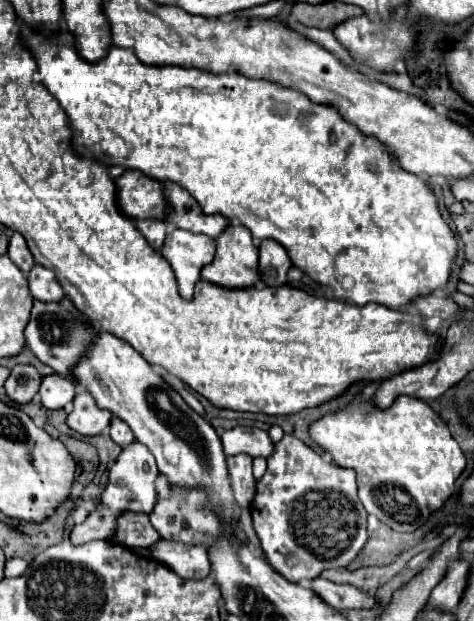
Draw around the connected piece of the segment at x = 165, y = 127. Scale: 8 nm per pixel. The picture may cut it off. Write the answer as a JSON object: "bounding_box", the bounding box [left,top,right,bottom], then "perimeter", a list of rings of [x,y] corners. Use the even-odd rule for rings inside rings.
{"bounding_box":[24,32,458,308],"perimeter":[[[30,32],[24,34],[26,46],[34,52],[38,74],[50,94],[62,104],[66,110],[72,126],[74,126],[74,148],[80,154],[86,154],[94,160],[100,160],[104,164],[116,164],[130,170],[140,170],[150,178],[156,178],[160,182],[172,180],[186,188],[192,198],[202,206],[204,214],[222,212],[228,220],[234,220],[250,230],[250,234],[258,240],[272,238],[280,242],[292,260],[294,266],[302,268],[312,280],[318,284],[328,284],[334,290],[334,297],[340,300],[354,302],[358,306],[366,306],[368,302],[382,304],[388,308],[404,308],[412,300],[416,300],[422,294],[430,294],[436,288],[444,288],[454,264],[454,256],[458,250],[458,236],[452,232],[452,228],[444,222],[442,214],[438,212],[436,196],[430,192],[430,188],[424,184],[422,178],[408,174],[402,170],[396,162],[392,162],[390,154],[376,138],[364,138],[360,130],[352,124],[348,124],[332,106],[318,106],[312,104],[304,94],[286,90],[274,82],[268,80],[250,80],[240,76],[238,72],[228,74],[212,74],[196,68],[180,68],[180,66],[146,66],[142,64],[132,50],[124,50],[118,46],[112,46],[108,56],[100,62],[86,62],[80,58],[80,54],[74,48],[74,38],[68,32]]]}

